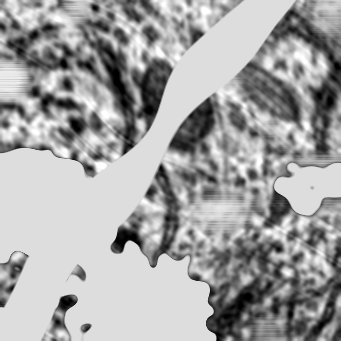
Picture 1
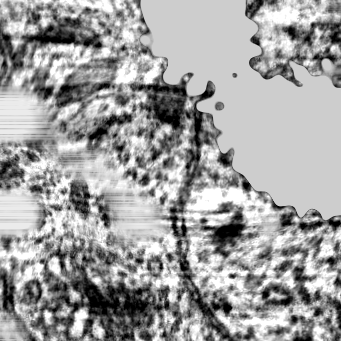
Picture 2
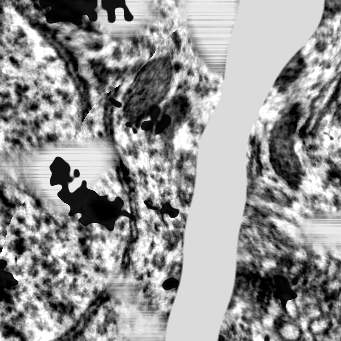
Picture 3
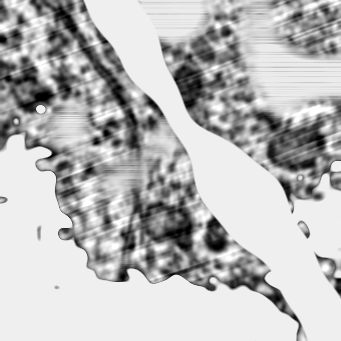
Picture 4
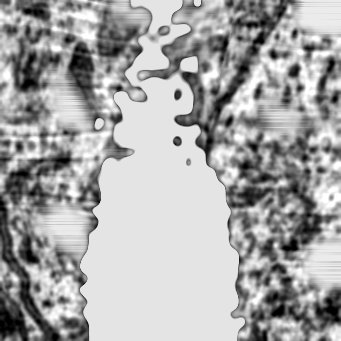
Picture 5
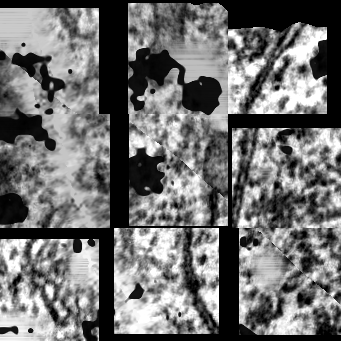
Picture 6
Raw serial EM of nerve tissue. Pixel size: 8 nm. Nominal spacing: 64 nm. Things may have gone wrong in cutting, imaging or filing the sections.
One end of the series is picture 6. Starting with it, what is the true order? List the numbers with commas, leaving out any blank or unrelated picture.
6, 5, 3, 1, 2, 4

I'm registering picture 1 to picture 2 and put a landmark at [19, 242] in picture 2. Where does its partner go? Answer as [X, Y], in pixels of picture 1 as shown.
[334, 259]

